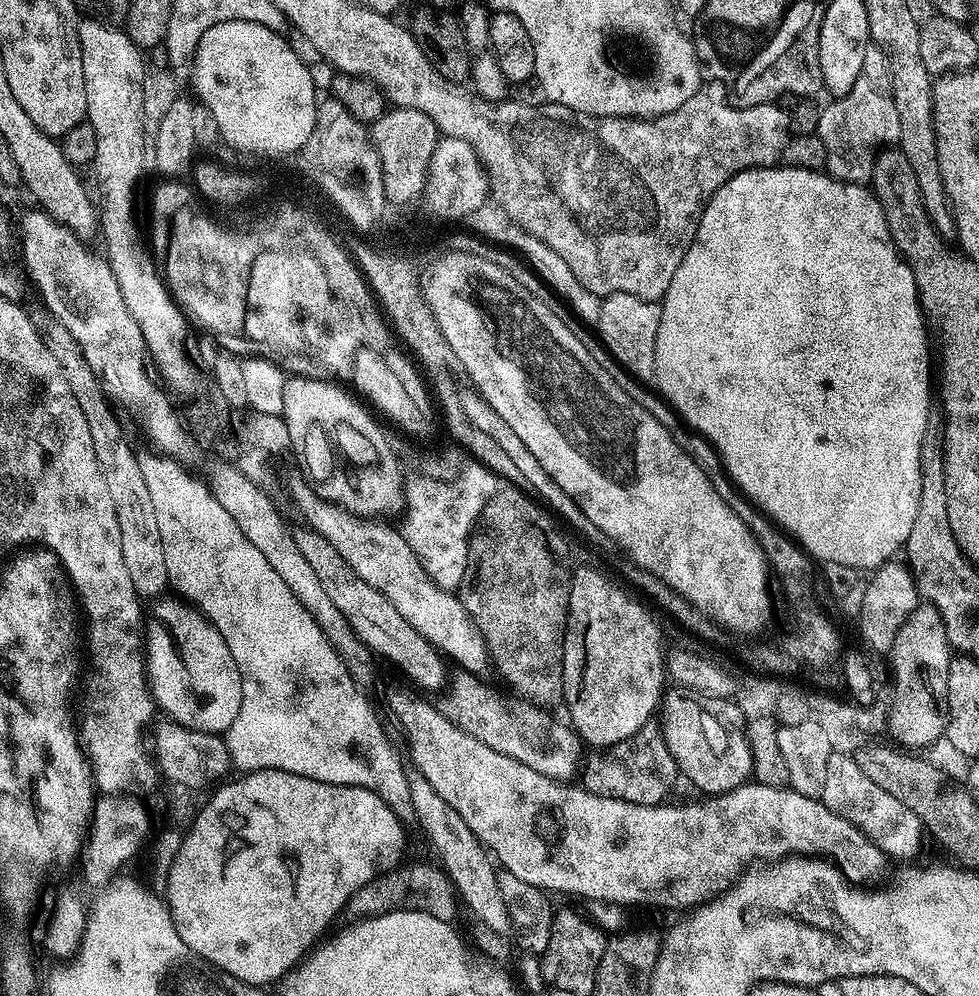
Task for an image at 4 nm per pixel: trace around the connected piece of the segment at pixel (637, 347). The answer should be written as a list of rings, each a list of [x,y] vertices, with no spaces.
[[[610,294],[600,301],[600,313],[594,328],[600,341],[608,347],[608,353],[631,376],[641,382],[648,382],[655,377],[654,350],[658,342],[661,305],[655,300],[643,300],[634,294]]]

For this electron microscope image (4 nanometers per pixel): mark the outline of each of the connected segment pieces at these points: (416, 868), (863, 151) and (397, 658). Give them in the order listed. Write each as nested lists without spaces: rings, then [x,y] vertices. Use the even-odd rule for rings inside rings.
[[[432,862],[432,864],[408,863],[401,863],[400,867],[385,872],[383,876],[374,877],[370,882],[366,882],[366,886],[359,888],[350,901],[350,908],[357,912],[355,915],[363,918],[366,916],[381,916],[386,912],[403,910],[406,912],[425,912],[439,920],[455,921],[456,907],[461,907],[462,901],[456,891],[456,885],[453,884],[447,872],[436,862]]]
[[[861,78],[854,82],[854,90],[845,96],[837,96],[827,101],[820,109],[820,121],[815,135],[822,138],[822,146],[826,146],[826,171],[835,180],[845,180],[848,184],[864,184],[871,181],[872,161],[878,146],[892,146],[900,139],[898,126],[898,106],[894,106],[891,95],[874,90],[870,82]]]
[[[311,530],[303,531],[295,533],[296,545],[302,558],[310,562],[314,574],[318,574],[318,582],[322,582],[322,587],[326,589],[330,602],[334,602],[334,606],[342,610],[346,622],[350,622],[354,634],[368,647],[368,651],[379,659],[381,656],[382,659],[389,660],[402,675],[413,680],[411,683],[417,689],[425,693],[438,691],[443,686],[444,679],[446,684],[449,679],[448,672],[444,669],[446,660],[437,652],[436,647],[426,642],[426,638],[422,638],[422,634],[418,634],[418,630],[414,630],[414,626],[410,626],[410,622],[406,622],[406,618],[402,618],[402,614],[394,610],[392,603],[384,595],[378,594],[378,590],[374,590],[374,586],[362,582],[362,578],[358,578],[354,570],[350,570],[342,554],[338,554],[338,550],[334,550],[334,546],[330,546],[330,542],[322,538],[322,534]]]

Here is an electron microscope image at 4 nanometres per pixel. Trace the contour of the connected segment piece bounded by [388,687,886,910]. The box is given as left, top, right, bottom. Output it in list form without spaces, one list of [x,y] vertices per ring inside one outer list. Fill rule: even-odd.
[[[411,687],[408,688],[390,689],[388,692],[388,708],[392,711],[393,718],[400,723],[401,730],[404,731],[404,740],[408,743],[409,757],[407,756],[407,759],[410,764],[410,759],[412,759],[412,764],[416,767],[413,769],[419,776],[426,778],[426,782],[430,782],[430,786],[434,786],[434,794],[438,794],[438,798],[442,798],[442,802],[446,802],[446,806],[458,810],[458,818],[462,818],[462,822],[466,822],[466,826],[470,826],[472,833],[478,837],[480,843],[491,853],[495,863],[503,871],[514,874],[514,878],[522,878],[522,882],[530,882],[530,886],[542,888],[549,894],[565,892],[568,896],[584,896],[585,901],[601,900],[602,902],[610,902],[621,906],[649,904],[652,908],[684,908],[683,910],[691,910],[700,907],[701,904],[707,904],[714,897],[727,892],[740,879],[745,869],[757,862],[775,862],[795,855],[827,858],[840,869],[845,880],[853,886],[871,885],[868,883],[871,880],[878,879],[884,872],[886,857],[879,846],[869,836],[858,831],[853,824],[846,822],[846,818],[831,812],[825,806],[823,800],[815,796],[798,794],[793,788],[789,787],[775,788],[774,786],[762,786],[755,782],[749,782],[738,785],[733,792],[724,792],[721,796],[708,796],[701,799],[704,800],[701,804],[672,804],[673,802],[665,802],[654,806],[642,806],[618,798],[602,798],[598,794],[588,791],[579,783],[555,780],[546,774],[538,774],[538,770],[530,770],[530,766],[522,766],[522,762],[518,762],[506,754],[498,754],[498,750],[486,746],[486,742],[478,742],[478,738],[474,738],[474,734],[466,734],[466,730],[462,730],[449,716],[445,716],[437,705],[435,708],[430,701],[423,700],[423,698],[428,698],[421,695],[419,691],[413,690]]]

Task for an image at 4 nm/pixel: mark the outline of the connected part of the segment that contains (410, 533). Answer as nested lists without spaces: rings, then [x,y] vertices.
[[[472,460],[462,469],[462,474],[454,481],[419,479],[416,486],[409,485],[405,491],[404,525],[402,531],[410,548],[422,562],[423,569],[431,580],[448,591],[459,589],[465,576],[468,561],[468,540],[485,506],[493,499],[500,488],[500,480],[485,465]]]

